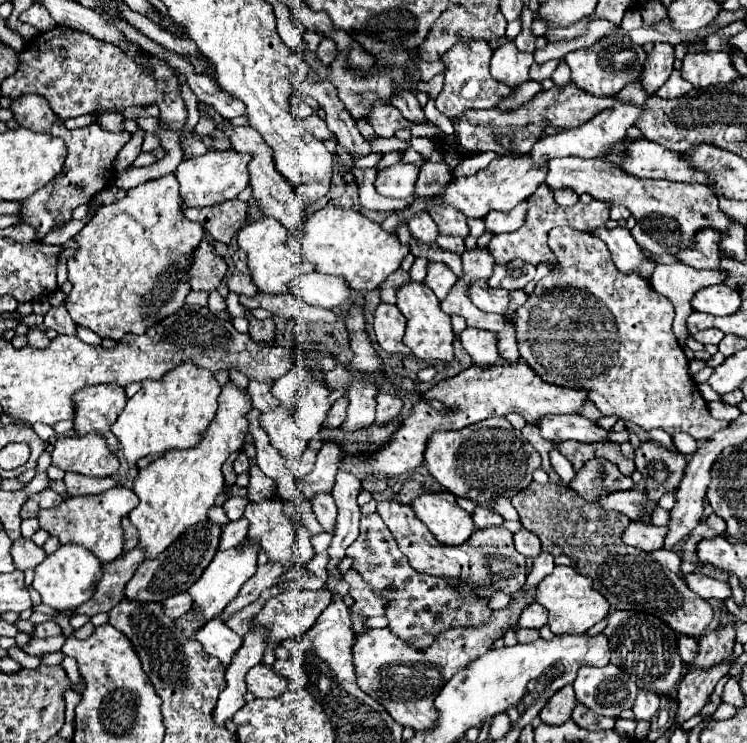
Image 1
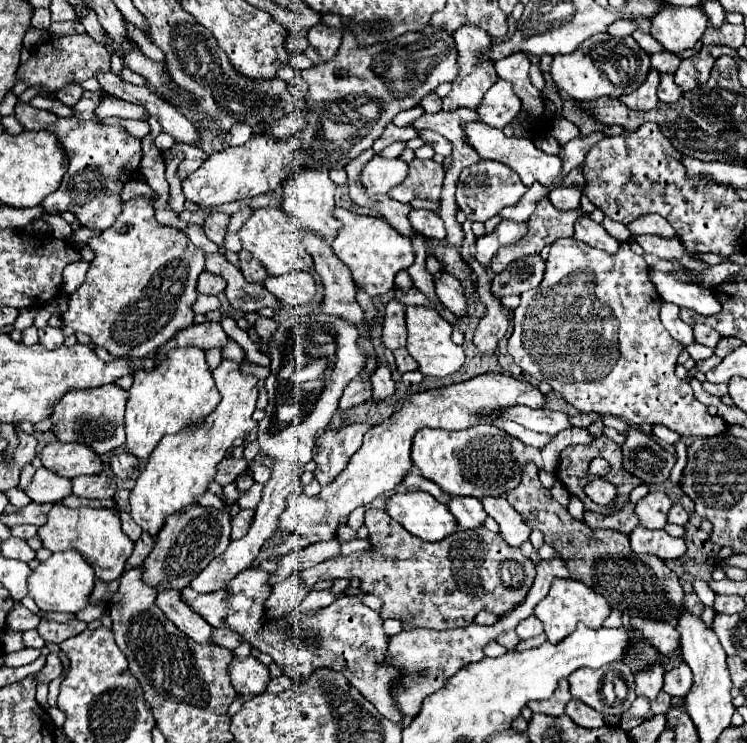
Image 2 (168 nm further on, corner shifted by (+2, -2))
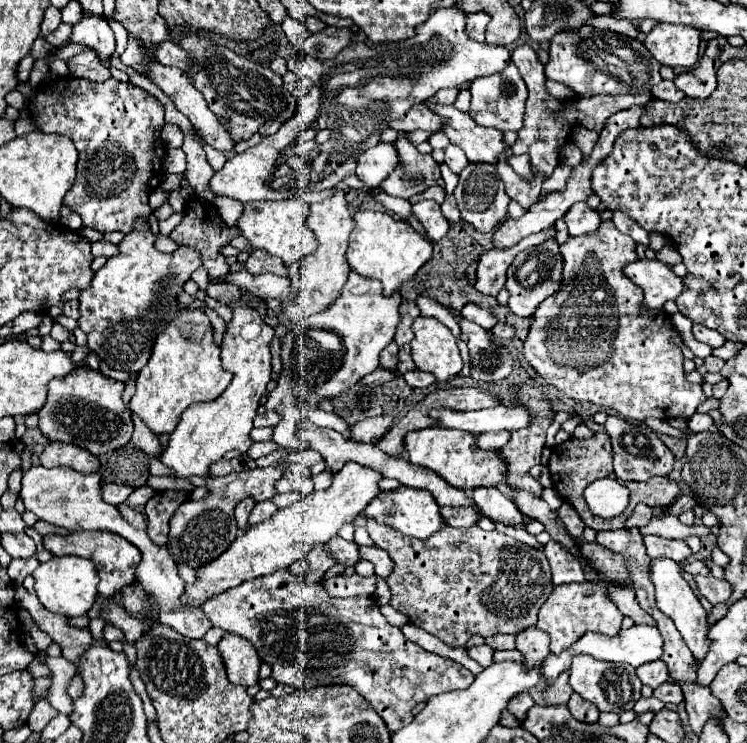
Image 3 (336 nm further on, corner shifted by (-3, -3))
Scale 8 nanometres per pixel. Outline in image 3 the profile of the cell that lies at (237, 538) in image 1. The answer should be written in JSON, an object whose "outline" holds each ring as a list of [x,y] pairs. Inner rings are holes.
{"outline":[[[264,501],[264,503],[256,503],[252,513],[250,513],[250,519],[248,523],[250,525],[256,525],[256,523],[262,523],[266,519],[270,519],[274,515],[274,511],[278,511],[278,507],[272,503],[272,501]]]}

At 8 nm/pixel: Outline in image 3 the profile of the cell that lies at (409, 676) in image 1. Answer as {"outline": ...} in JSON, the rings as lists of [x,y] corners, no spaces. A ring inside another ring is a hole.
{"outline":[[[548,541],[544,545],[544,553],[550,561],[552,567],[552,581],[554,585],[562,585],[562,583],[582,583],[584,581],[584,569],[582,563],[560,543],[556,541]]]}

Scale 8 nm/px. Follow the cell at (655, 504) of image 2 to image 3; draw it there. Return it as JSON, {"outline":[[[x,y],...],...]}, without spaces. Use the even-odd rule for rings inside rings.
{"outline":[[[680,495],[680,497],[674,501],[674,505],[672,505],[672,507],[668,507],[664,513],[680,515],[682,511],[690,511],[690,509],[694,509],[694,505],[696,505],[696,501],[694,501],[694,497],[692,497],[692,495]]]}

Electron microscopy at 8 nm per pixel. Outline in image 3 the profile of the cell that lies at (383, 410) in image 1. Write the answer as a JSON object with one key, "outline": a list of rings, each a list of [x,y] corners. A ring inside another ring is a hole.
{"outline":[[[392,341],[380,355],[380,365],[390,369],[390,371],[396,371],[396,363],[398,363],[398,345]]]}

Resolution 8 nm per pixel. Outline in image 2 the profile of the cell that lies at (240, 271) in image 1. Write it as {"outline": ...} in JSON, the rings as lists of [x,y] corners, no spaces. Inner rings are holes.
{"outline":[[[247,250],[239,252],[239,268],[241,268],[241,272],[243,272],[243,276],[245,276],[247,282],[261,284],[267,278],[267,270]]]}

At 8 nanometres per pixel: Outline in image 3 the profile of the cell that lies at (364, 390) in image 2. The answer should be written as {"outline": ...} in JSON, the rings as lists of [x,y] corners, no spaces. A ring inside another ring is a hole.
{"outline":[[[378,367],[378,369],[372,371],[370,375],[362,377],[362,381],[364,381],[364,385],[382,385],[384,381],[392,381],[394,377],[396,377],[394,371],[384,371],[382,367]]]}

